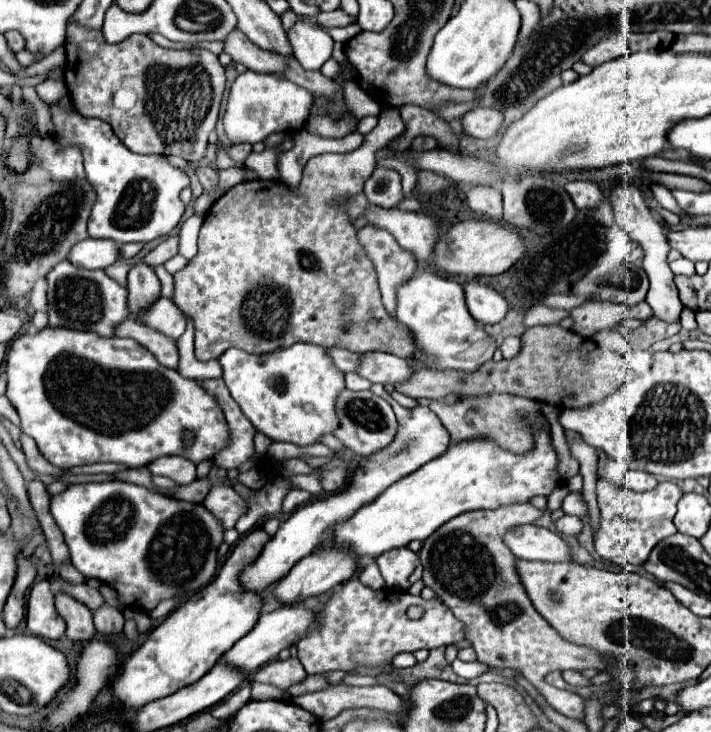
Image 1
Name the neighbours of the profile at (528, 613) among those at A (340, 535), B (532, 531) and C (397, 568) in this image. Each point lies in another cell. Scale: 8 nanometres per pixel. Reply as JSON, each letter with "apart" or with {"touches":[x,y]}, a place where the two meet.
{"A":{"touches":[474,510]},"B":{"touches":[505,534]},"C":{"touches":[421,565]}}

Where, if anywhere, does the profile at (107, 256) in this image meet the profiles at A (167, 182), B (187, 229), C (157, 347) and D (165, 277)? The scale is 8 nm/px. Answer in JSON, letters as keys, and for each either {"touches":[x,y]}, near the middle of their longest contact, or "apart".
{"A":{"touches":[105,238]},"B":"apart","C":"apart","D":"apart"}

